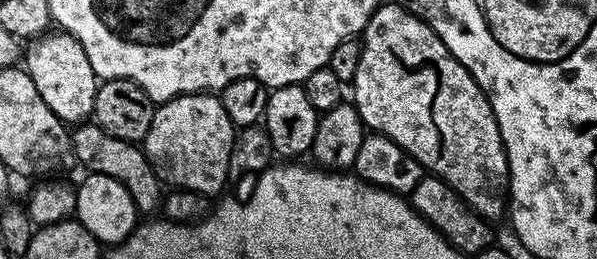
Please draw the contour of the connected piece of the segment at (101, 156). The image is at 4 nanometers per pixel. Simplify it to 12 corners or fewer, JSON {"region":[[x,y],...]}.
{"region":[[95,121],[71,132],[75,162],[109,175],[144,217],[166,194],[143,146]]}

